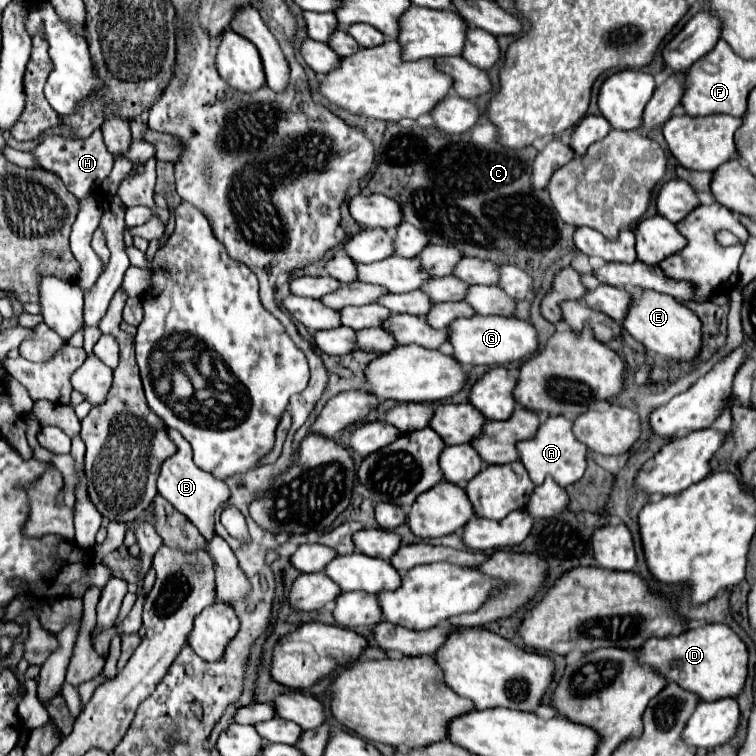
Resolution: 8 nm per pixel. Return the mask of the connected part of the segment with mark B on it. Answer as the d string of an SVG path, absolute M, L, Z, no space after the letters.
M168 430L170 440L176 444L178 452L174 456L170 456L168 460L164 460L160 476L158 476L158 492L178 510L182 512L198 530L204 538L212 540L214 532L214 514L216 510L230 498L230 490L222 480L216 480L212 474L202 472L194 460L192 460L192 448L190 444L184 440L184 436L180 436L180 432L176 430Z

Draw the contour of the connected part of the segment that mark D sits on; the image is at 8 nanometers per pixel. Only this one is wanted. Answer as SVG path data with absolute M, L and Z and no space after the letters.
M706 624L700 628L692 628L682 632L680 636L666 638L650 638L644 642L642 650L638 650L640 662L648 662L658 674L662 674L668 682L676 682L682 688L698 694L702 700L712 702L720 698L736 698L744 690L744 682L748 676L748 648L740 640L740 636L726 624Z

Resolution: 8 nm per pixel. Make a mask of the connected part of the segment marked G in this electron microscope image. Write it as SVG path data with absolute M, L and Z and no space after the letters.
M470 316L458 318L450 324L450 344L454 346L452 356L460 360L460 364L486 364L500 366L510 364L522 358L530 358L538 350L538 334L536 328L528 320L520 318L504 318L504 316Z

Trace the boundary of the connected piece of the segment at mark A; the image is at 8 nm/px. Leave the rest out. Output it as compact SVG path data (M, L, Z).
M550 416L544 424L540 424L538 434L532 440L524 440L518 444L520 462L526 466L530 480L534 484L542 484L544 478L554 478L556 484L568 486L582 478L586 470L586 452L588 448L576 440L572 434L572 420L564 416Z

